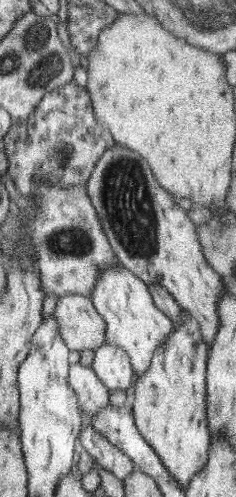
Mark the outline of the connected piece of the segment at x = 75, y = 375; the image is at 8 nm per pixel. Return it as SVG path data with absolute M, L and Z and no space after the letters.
M80 352L71 353L70 385L74 387L78 394L79 402L82 405L83 418L87 419L87 424L92 426L94 418L100 413L103 407L109 405L109 389L104 383L99 381L92 366L83 366L79 363Z

